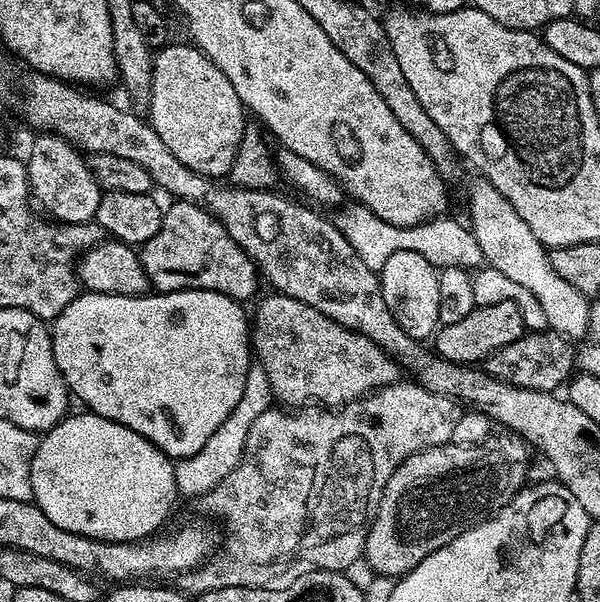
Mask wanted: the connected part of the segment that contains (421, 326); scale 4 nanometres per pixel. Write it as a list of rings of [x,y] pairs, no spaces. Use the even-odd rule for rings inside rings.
[[[397,251],[391,254],[379,271],[381,291],[388,310],[395,317],[396,323],[420,342],[427,340],[427,337],[430,339],[440,325],[438,273],[438,269],[417,251]]]

